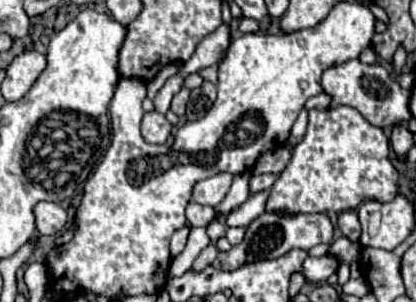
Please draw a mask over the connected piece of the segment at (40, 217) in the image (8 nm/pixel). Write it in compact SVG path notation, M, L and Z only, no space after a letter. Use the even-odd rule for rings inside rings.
M41 201L35 205L33 213L35 213L35 227L39 235L53 235L61 231L67 223L67 213L59 203Z

